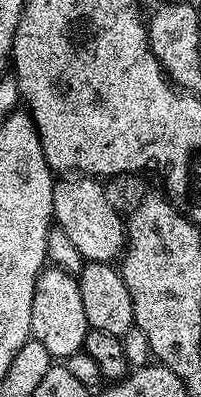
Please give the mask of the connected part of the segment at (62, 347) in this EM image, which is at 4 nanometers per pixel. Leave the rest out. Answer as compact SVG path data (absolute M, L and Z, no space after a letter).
M56 267L44 268L33 291L33 319L31 336L41 343L53 359L67 359L82 350L88 331L85 307L81 304L81 291L76 274Z

